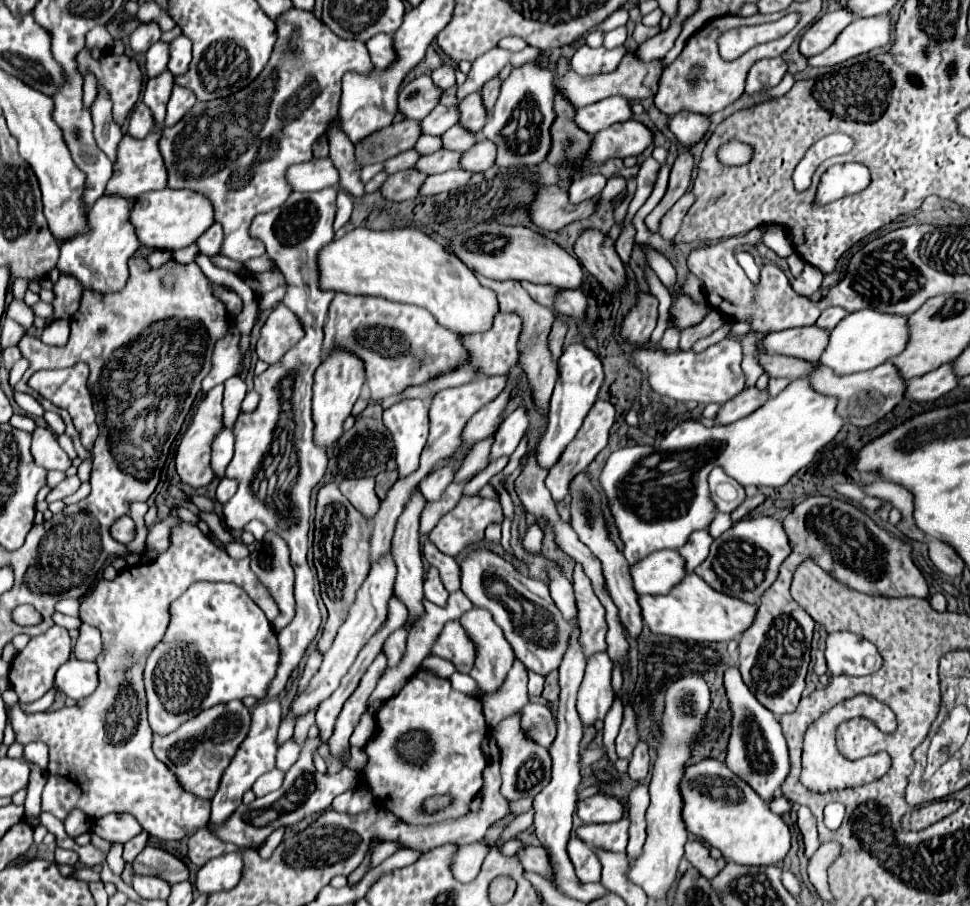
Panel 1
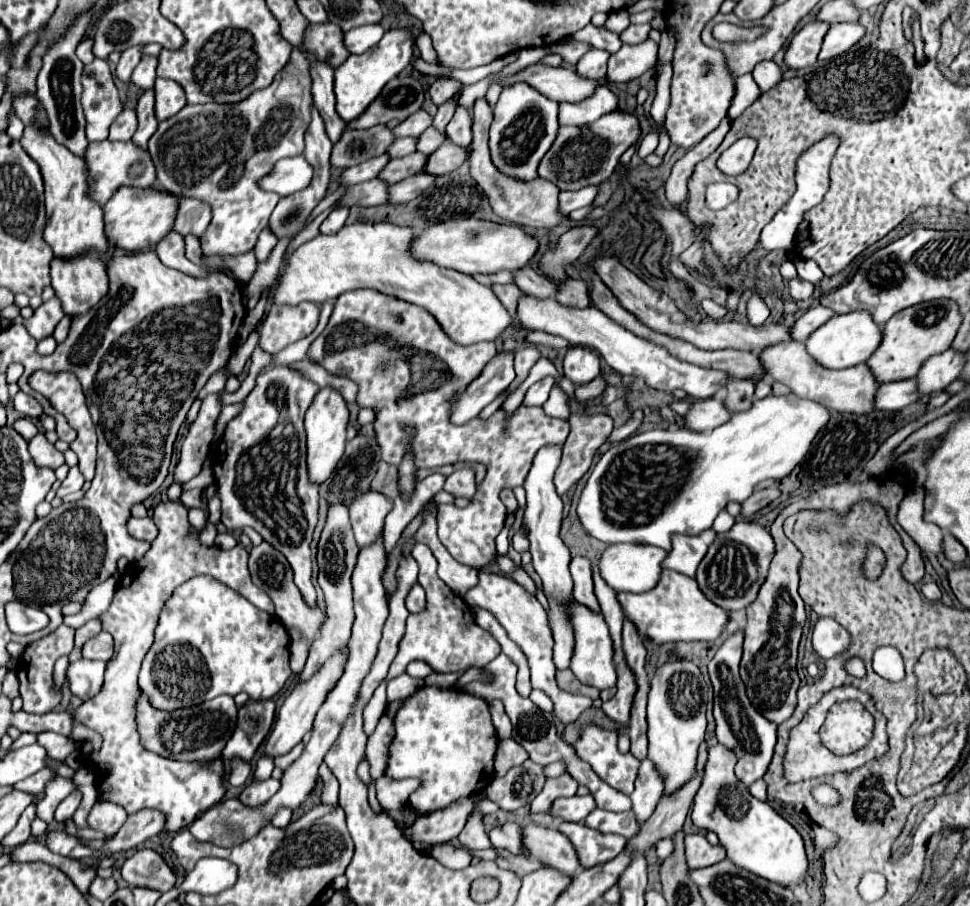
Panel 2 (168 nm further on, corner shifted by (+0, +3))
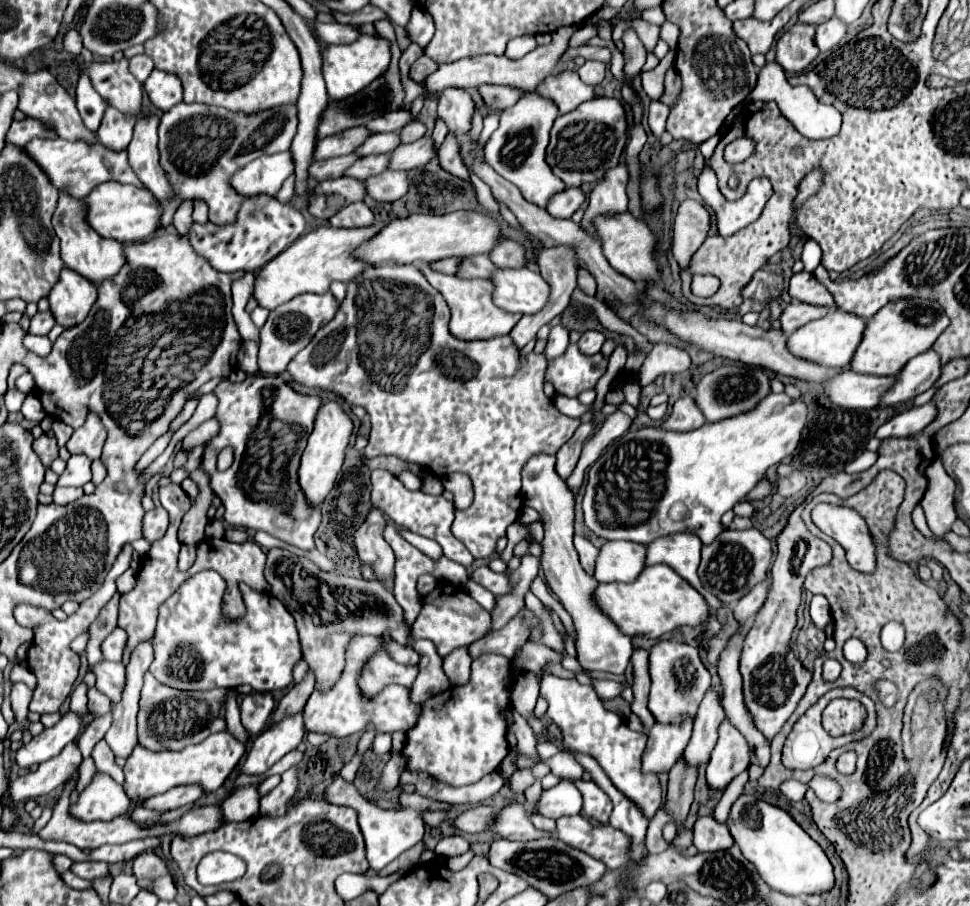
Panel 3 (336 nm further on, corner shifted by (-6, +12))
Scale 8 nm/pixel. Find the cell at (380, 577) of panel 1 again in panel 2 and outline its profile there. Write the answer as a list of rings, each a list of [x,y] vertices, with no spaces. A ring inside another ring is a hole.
[[[348,645],[340,647],[310,679],[300,681],[300,683],[294,687],[294,691],[284,699],[282,707],[278,709],[278,717],[276,717],[276,723],[274,723],[268,739],[266,739],[264,753],[278,757],[278,755],[288,753],[298,741],[302,741],[302,737],[312,729],[312,721],[314,721],[314,717],[316,717],[316,713],[318,713],[318,707],[324,703],[326,695],[334,689],[334,683],[338,683],[338,679],[342,677],[342,671],[344,671],[344,667],[346,667],[348,653],[350,653],[350,651],[348,651]]]

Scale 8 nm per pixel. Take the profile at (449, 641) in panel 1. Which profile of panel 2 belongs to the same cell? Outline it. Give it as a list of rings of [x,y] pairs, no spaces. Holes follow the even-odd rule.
[[[416,543],[412,547],[412,557],[416,559],[416,563],[420,567],[418,583],[426,591],[426,611],[422,611],[418,615],[410,615],[406,621],[406,633],[398,645],[398,655],[390,665],[388,677],[378,685],[370,703],[364,709],[366,735],[370,735],[374,731],[376,723],[380,721],[380,717],[384,715],[384,711],[388,707],[388,699],[386,699],[388,681],[406,673],[406,667],[410,661],[420,659],[420,661],[426,661],[430,667],[434,667],[438,673],[454,673],[454,671],[466,671],[472,667],[482,669],[486,663],[490,663],[500,653],[498,641],[474,621],[474,613],[464,603],[464,599],[458,597],[456,593],[452,593],[450,587],[446,587],[446,583],[436,575],[438,563],[436,563],[432,551],[426,545]]]

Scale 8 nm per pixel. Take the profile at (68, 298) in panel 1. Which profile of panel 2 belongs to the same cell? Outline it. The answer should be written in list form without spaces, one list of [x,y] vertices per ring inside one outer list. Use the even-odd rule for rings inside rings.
[[[52,297],[50,301],[42,303],[34,315],[30,319],[23,319],[21,315],[13,319],[13,324],[21,323],[28,329],[28,333],[34,337],[34,339],[44,339],[48,335],[54,333],[54,327],[58,325],[58,321],[64,317],[64,309],[62,309],[62,301]]]

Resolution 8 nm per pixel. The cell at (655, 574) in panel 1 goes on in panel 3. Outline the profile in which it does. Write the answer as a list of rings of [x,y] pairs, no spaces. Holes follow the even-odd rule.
[[[612,540],[600,548],[594,578],[598,582],[632,582],[644,568],[644,546],[626,540]]]

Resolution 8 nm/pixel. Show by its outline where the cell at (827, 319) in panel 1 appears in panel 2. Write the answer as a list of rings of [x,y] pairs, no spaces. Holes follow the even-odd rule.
[[[816,305],[812,309],[808,309],[792,327],[792,337],[796,341],[806,341],[818,327],[822,327],[830,317],[834,315],[834,311],[830,311],[828,307]]]

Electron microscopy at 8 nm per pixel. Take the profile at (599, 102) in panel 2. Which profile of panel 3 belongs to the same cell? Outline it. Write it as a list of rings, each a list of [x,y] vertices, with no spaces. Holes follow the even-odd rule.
[[[562,70],[560,74],[546,76],[544,82],[538,84],[536,94],[542,98],[552,100],[558,106],[560,114],[566,114],[586,102],[588,98],[594,98],[594,86],[588,86],[580,80],[576,70]]]

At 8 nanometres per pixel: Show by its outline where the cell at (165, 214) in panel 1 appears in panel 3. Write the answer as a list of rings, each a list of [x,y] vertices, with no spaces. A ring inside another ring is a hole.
[[[104,182],[96,186],[90,196],[84,198],[86,202],[86,222],[104,238],[114,238],[120,244],[138,242],[150,238],[154,230],[160,228],[160,206],[150,190],[136,188],[130,184],[120,182]]]

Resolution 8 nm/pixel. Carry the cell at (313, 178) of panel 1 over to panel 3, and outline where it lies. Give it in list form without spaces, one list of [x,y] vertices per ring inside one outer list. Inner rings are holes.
[[[280,152],[272,156],[260,156],[254,162],[242,166],[230,176],[228,184],[240,196],[254,196],[258,192],[274,196],[290,174],[294,174],[292,154]]]

